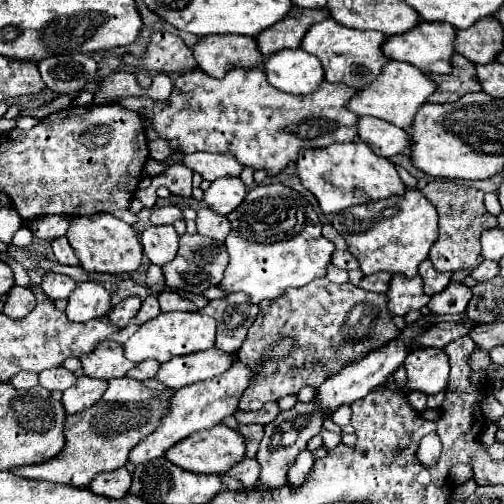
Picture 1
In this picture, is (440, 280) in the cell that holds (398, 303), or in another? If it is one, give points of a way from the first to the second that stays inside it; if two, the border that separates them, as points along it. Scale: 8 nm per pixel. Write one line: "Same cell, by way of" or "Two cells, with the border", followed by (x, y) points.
Two cells, with the border (418, 275), (422, 278), (424, 284), (424, 293), (426, 295), (429, 295), (430, 297)

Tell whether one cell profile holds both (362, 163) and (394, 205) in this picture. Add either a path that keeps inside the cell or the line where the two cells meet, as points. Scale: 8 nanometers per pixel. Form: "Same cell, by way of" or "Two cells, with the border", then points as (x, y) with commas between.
Two cells, with the border (330, 217), (336, 213), (341, 213), (341, 210), (348, 209), (351, 206), (376, 202), (393, 194), (403, 195), (406, 187)

